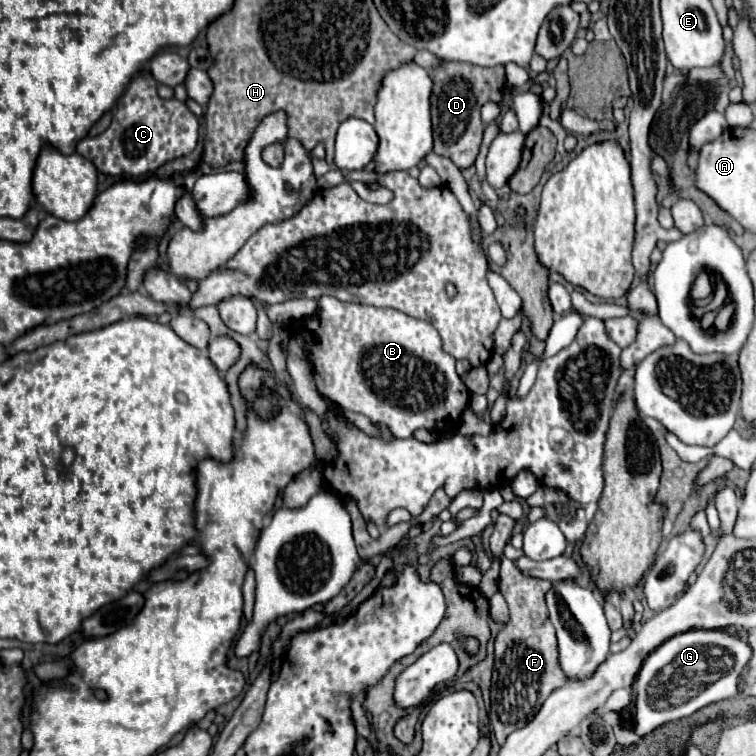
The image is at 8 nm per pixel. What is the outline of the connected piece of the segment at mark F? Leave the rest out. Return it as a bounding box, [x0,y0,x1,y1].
[490,557,568,745]

